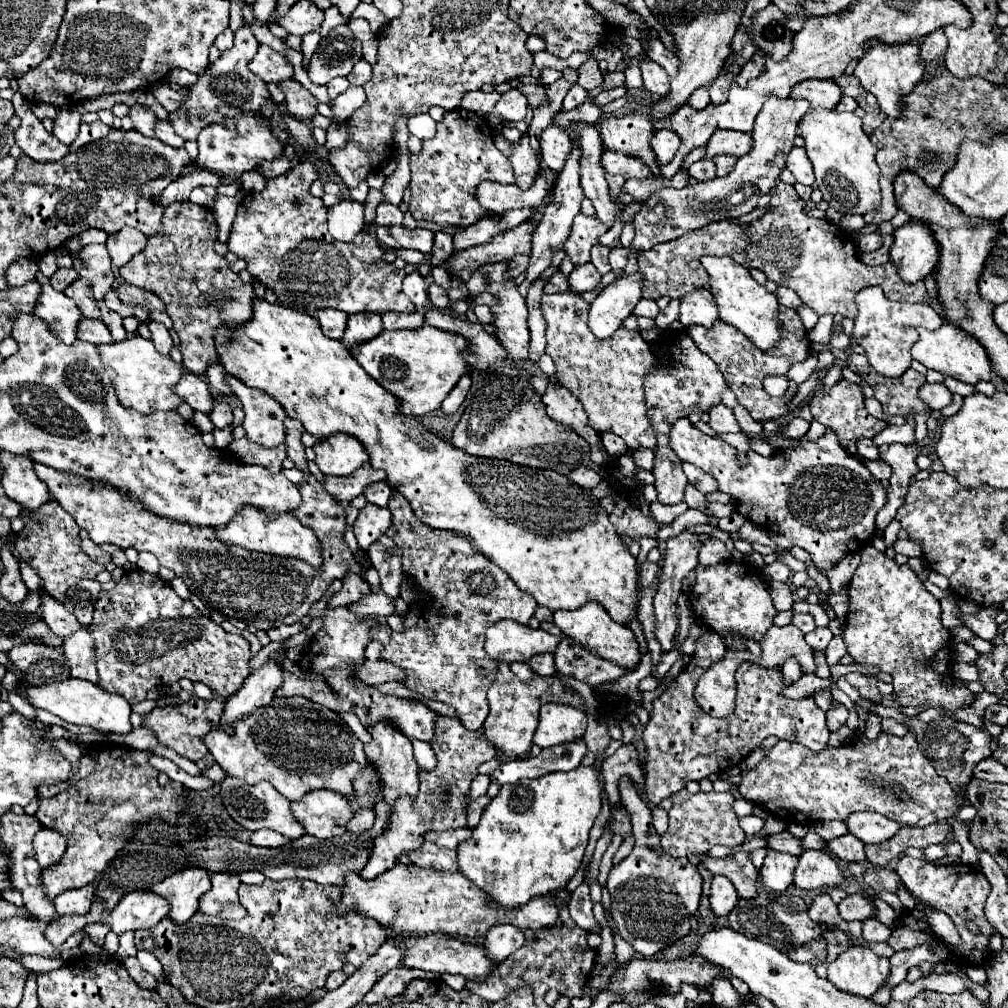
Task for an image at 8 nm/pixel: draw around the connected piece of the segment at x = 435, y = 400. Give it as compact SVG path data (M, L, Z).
M425 324L419 330L383 330L377 338L353 346L349 352L369 376L399 400L399 414L415 418L437 410L457 380L469 372L461 356L463 348L467 348L463 336Z

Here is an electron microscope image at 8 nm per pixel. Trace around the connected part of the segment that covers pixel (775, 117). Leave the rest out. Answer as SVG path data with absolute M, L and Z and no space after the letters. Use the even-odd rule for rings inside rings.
M769 98L755 118L755 126L751 134L753 146L749 154L737 160L735 170L729 176L713 178L709 182L687 184L681 190L661 188L649 198L647 204L643 204L643 208L639 210L633 222L635 250L637 252L649 250L655 244L679 238L689 230L699 230L709 222L719 222L727 218L737 218L741 214L749 214L755 208L759 196L773 194L773 188L779 182L779 174L785 166L785 158L793 148L793 138L797 136L797 122L807 110L809 110L809 102L805 102L803 98L799 100Z

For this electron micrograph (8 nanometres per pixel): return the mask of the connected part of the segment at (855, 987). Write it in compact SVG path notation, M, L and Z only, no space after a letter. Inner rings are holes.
M851 946L829 964L829 982L849 994L871 998L889 978L889 960L863 946Z

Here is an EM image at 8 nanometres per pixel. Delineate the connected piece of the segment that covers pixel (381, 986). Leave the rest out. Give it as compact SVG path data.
M397 966L393 970L389 970L375 986L373 990L369 990L363 998L363 1002L367 1004L375 1004L375 1002L381 1002L385 998L393 998L393 996L399 996L403 994L405 986L411 982L411 980L435 980L439 976L435 974L425 974L423 970L411 970L411 968L405 968L405 966Z

